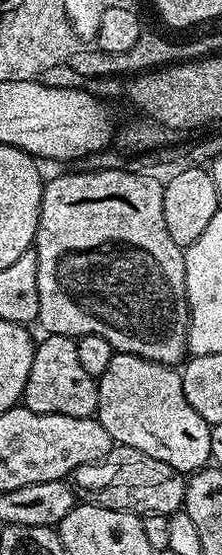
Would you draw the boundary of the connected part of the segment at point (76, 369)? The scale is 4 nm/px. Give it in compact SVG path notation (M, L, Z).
M44 334L38 340L33 357L33 365L29 369L29 377L25 381L25 389L21 400L22 406L28 407L33 413L42 415L64 415L65 417L92 418L99 409L99 384L96 376L85 373L81 360L77 358L77 345L70 335Z

